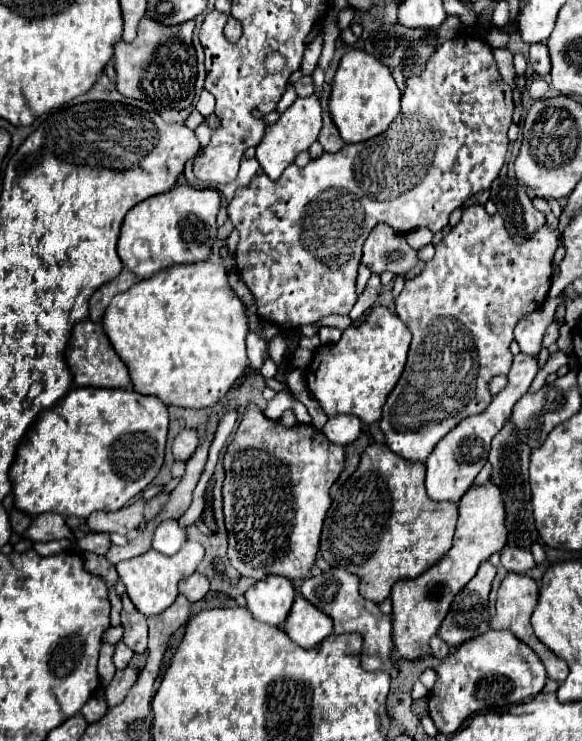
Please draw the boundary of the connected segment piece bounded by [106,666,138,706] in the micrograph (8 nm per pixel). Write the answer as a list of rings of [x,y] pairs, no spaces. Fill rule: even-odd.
[[[124,668],[122,672],[116,672],[114,674],[114,678],[112,678],[112,682],[108,684],[108,688],[106,688],[106,704],[108,706],[116,706],[116,704],[120,704],[122,700],[124,700],[124,696],[126,696],[126,692],[132,688],[132,684],[136,682],[136,678],[138,678],[138,670],[136,668]]]

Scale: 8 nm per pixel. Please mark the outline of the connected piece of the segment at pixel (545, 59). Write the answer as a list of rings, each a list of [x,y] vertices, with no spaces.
[[[532,44],[528,60],[538,76],[550,74],[550,56],[548,56],[548,48],[544,44]]]

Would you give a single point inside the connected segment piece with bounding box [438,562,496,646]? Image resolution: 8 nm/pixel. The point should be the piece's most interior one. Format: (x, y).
(468, 616)

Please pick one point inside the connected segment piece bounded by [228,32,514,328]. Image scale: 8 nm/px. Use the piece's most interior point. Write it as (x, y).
(301, 236)

